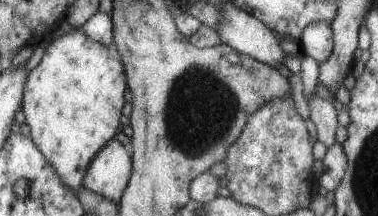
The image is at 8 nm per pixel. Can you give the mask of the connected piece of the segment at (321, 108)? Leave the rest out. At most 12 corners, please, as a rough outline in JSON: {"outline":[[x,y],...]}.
{"outline":[[317,91],[308,99],[317,141],[336,143],[337,111]]}

